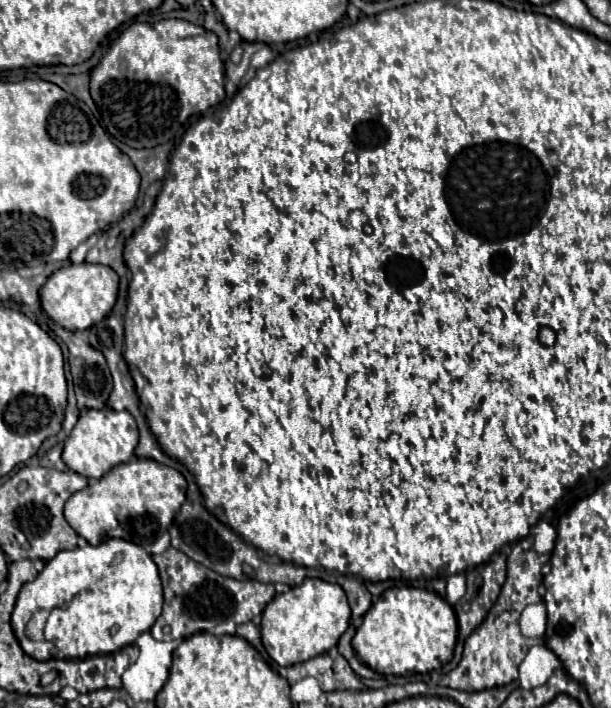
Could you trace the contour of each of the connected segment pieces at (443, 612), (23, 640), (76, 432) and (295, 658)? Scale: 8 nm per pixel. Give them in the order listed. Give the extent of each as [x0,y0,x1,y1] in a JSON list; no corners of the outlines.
[[353,588,457,674],[11,538,163,660],[63,408,139,478],[263,578,351,666]]

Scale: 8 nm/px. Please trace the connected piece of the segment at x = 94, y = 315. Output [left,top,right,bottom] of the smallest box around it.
[41,262,119,330]

